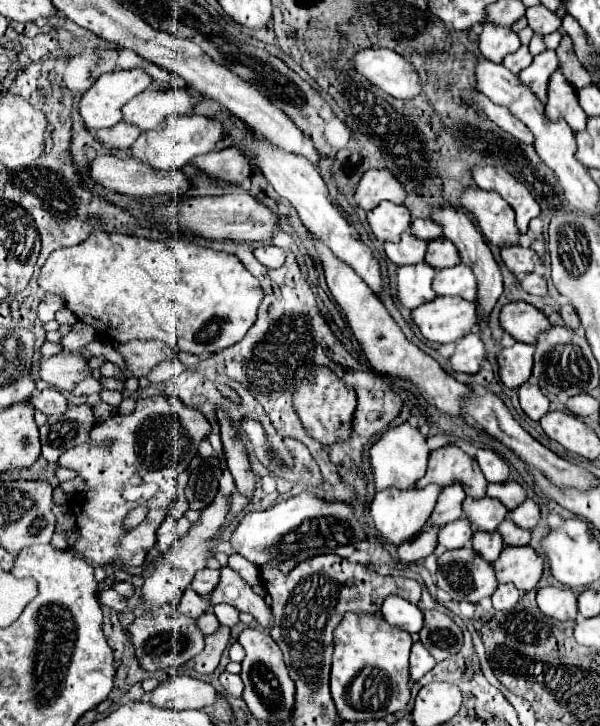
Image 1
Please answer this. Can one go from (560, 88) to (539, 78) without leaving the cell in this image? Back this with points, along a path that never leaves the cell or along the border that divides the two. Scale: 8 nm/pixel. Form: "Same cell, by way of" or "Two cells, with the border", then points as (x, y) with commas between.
Two cells, with the border (544, 103), (547, 103), (548, 100), (548, 85), (551, 76), (558, 69), (560, 69)

